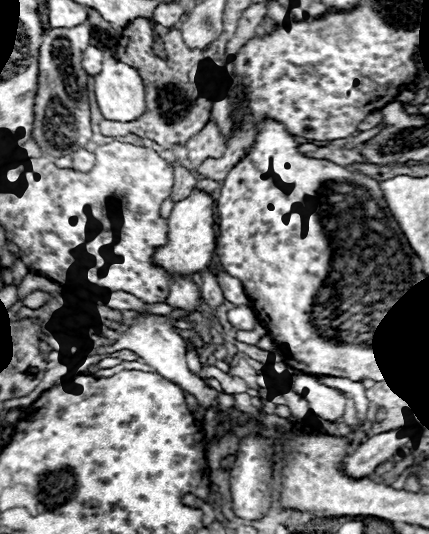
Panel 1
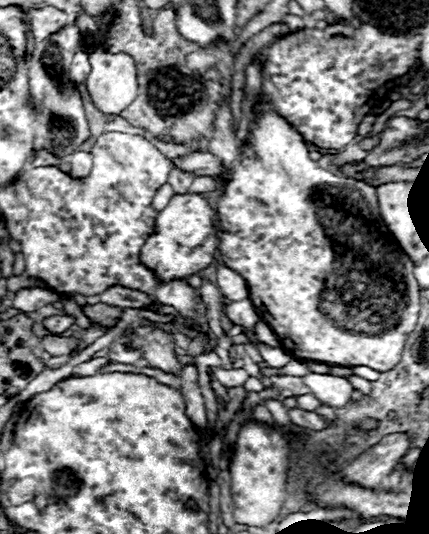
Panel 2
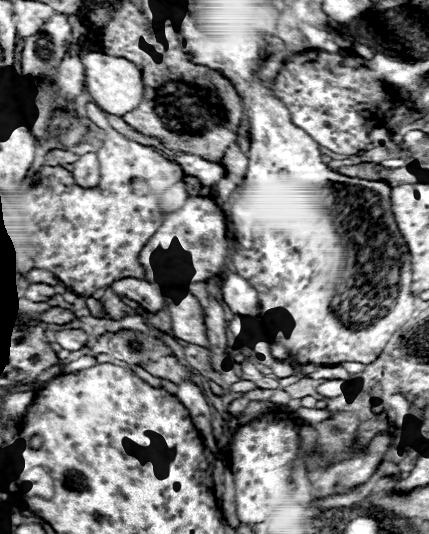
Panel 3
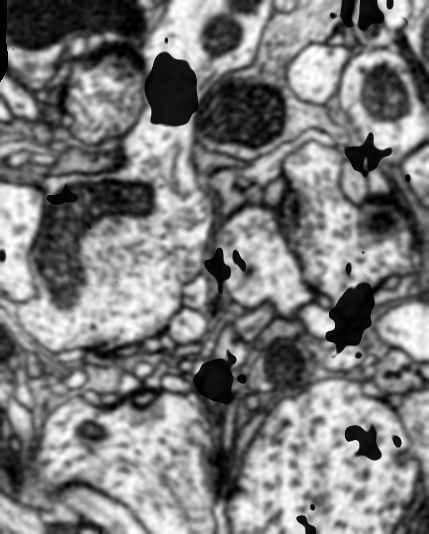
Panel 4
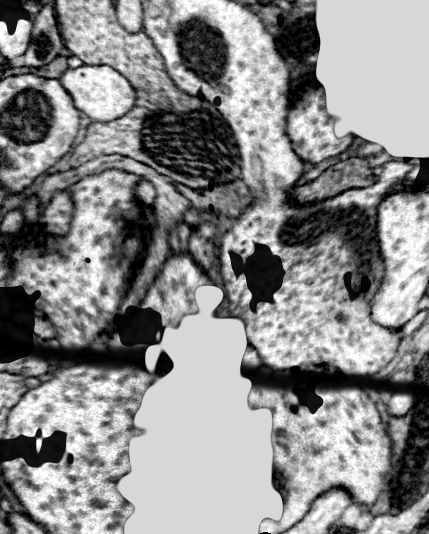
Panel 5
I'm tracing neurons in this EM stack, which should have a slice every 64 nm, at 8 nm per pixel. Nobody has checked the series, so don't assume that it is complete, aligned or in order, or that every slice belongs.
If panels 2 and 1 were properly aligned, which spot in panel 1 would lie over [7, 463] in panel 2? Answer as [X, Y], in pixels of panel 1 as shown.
[2, 470]

